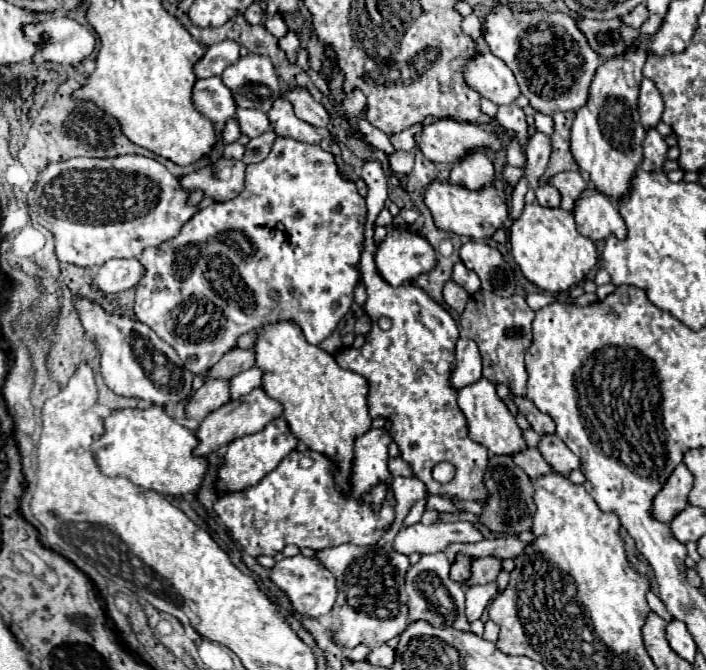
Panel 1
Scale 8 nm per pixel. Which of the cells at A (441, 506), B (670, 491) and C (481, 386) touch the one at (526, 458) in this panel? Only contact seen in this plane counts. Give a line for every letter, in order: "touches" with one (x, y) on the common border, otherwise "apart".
A: apart
B: apart
C: touches (519, 451)

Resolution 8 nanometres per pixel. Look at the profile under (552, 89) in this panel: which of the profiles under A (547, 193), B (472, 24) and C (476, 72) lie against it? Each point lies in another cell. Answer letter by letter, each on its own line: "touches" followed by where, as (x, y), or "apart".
A: apart
B: touches (482, 27)
C: touches (509, 68)

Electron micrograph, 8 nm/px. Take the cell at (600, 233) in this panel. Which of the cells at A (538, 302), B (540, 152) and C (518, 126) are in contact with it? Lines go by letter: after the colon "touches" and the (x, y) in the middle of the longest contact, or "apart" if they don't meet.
A: apart
B: apart
C: apart

